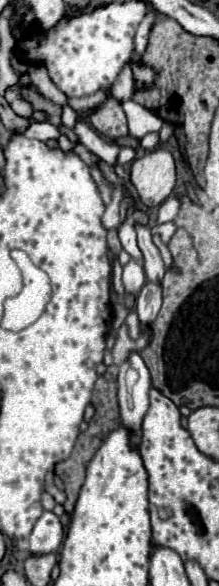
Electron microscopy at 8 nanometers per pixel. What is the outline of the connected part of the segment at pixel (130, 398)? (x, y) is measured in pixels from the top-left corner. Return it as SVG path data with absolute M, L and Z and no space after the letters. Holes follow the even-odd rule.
M133 351L127 361L121 363L121 377L119 377L119 407L121 407L121 423L133 431L131 435L131 443L139 445L141 439L141 417L147 413L149 407L149 389L151 389L151 377L149 377L149 369L143 361L143 357ZM127 369L135 369L139 373L137 383L133 385L131 391L127 391L125 387L125 371Z

